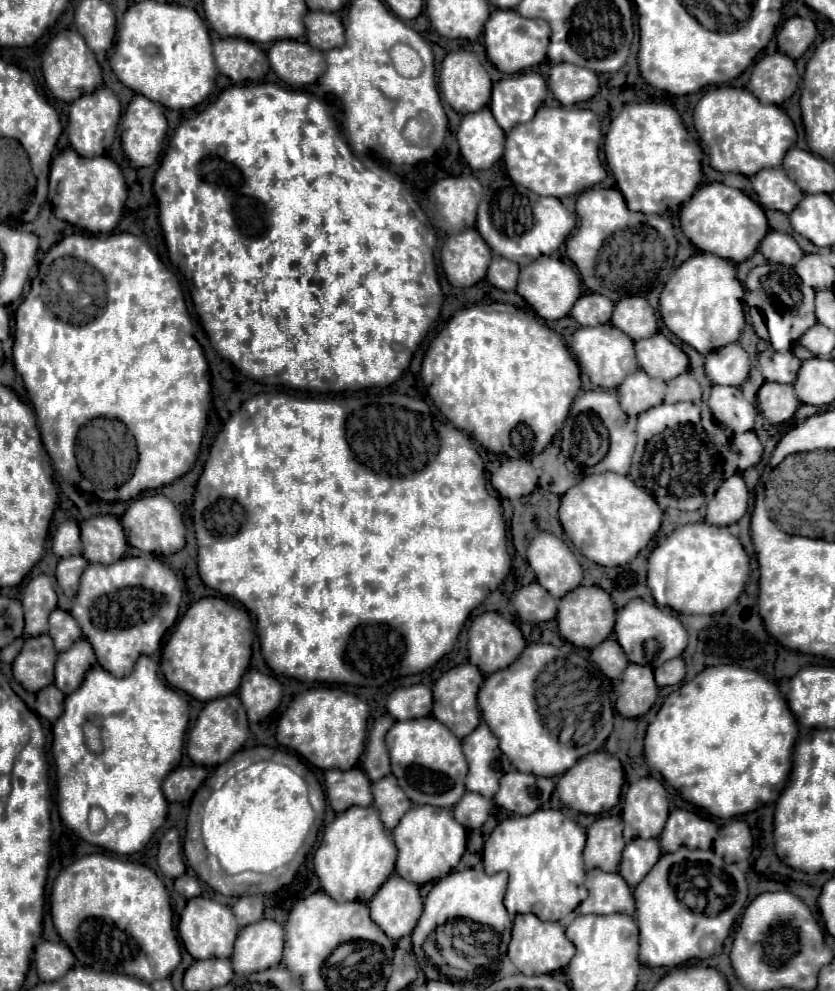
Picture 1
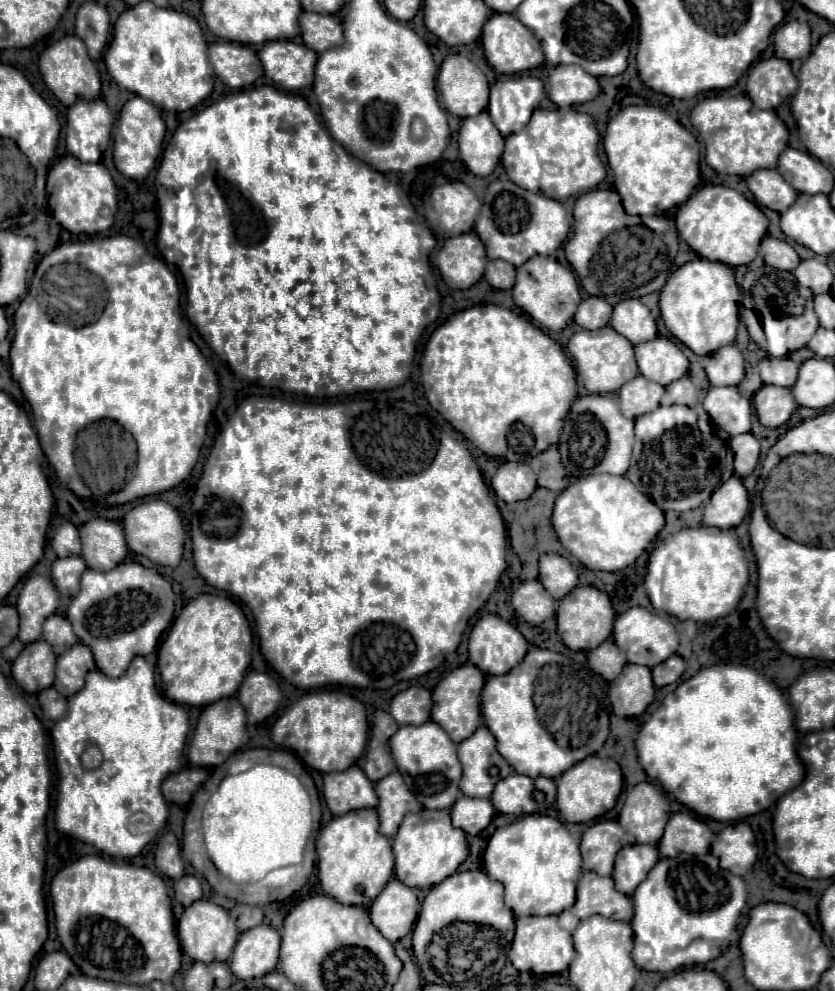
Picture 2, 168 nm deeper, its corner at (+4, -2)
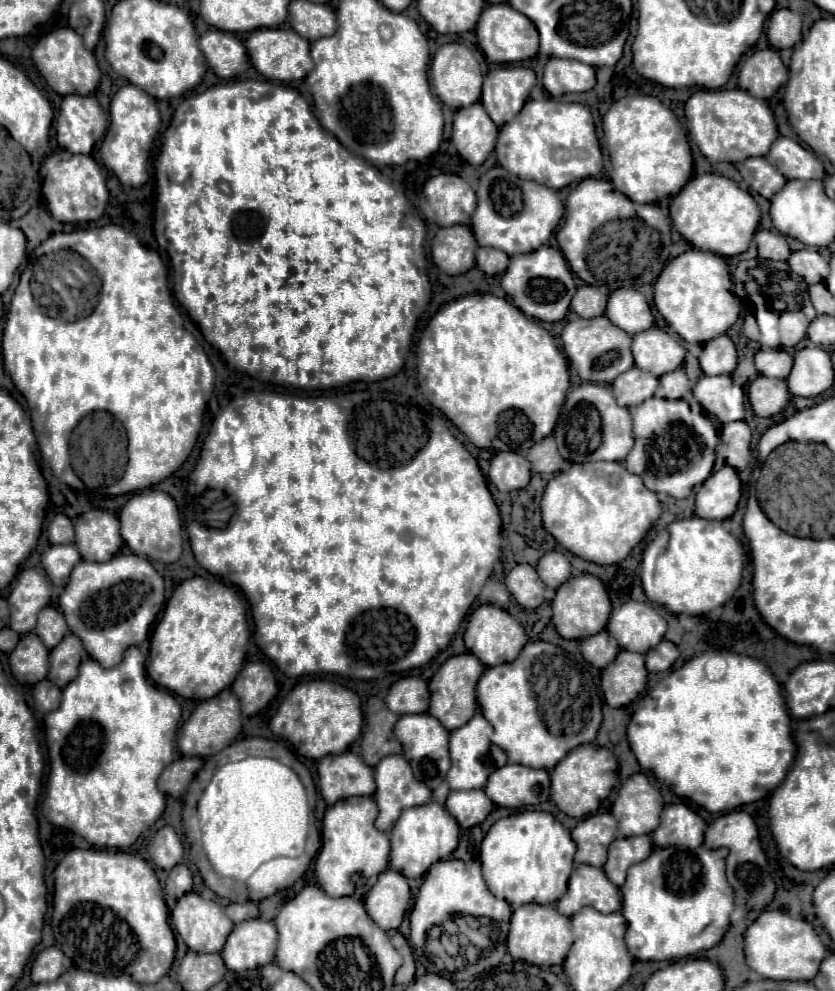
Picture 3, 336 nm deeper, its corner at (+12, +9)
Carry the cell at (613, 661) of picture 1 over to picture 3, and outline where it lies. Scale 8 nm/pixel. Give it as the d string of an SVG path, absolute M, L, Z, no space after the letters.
M600 631L592 637L582 639L580 645L582 645L582 657L598 669L604 669L620 651L620 647L616 645L616 639L610 637L606 631Z

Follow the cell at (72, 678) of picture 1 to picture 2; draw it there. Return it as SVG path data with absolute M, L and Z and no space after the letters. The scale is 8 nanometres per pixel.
M74 644L64 656L58 656L54 688L62 696L72 696L84 686L84 676L94 670L92 652L84 644Z

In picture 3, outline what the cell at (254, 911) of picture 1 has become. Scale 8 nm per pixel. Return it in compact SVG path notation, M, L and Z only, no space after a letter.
M252 901L250 903L230 903L226 907L226 913L234 923L242 923L246 919L258 917L258 905L252 903Z

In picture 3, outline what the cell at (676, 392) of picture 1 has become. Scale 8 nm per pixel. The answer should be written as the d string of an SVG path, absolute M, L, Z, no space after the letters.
M676 369L676 371L660 377L660 387L656 389L656 395L664 397L664 399L682 399L684 393L690 391L690 387L692 387L692 383L688 381L684 369Z

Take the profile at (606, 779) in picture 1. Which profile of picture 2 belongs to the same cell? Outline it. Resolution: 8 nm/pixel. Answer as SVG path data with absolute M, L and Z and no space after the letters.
M588 756L588 760L582 760L580 764L574 764L568 772L564 772L564 776L556 780L556 786L558 786L556 806L562 818L566 822L586 824L616 806L618 794L622 790L622 772L620 766L610 758Z

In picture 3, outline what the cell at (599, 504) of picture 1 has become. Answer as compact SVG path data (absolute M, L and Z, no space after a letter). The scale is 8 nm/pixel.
M578 463L548 481L540 501L544 529L574 555L598 563L620 563L660 517L656 493L648 491L640 477L628 473L622 463Z

